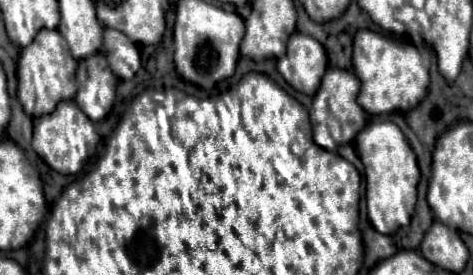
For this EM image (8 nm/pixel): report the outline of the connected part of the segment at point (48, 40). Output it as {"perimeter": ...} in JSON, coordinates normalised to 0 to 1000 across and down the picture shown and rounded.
{"perimeter":[[[87,105],[74,127],[70,156],[57,164],[40,207],[36,353],[53,411],[66,425],[87,425],[91,411],[108,411],[125,367],[154,360],[163,335],[161,247],[163,222],[137,178],[137,142],[116,105]]]}

